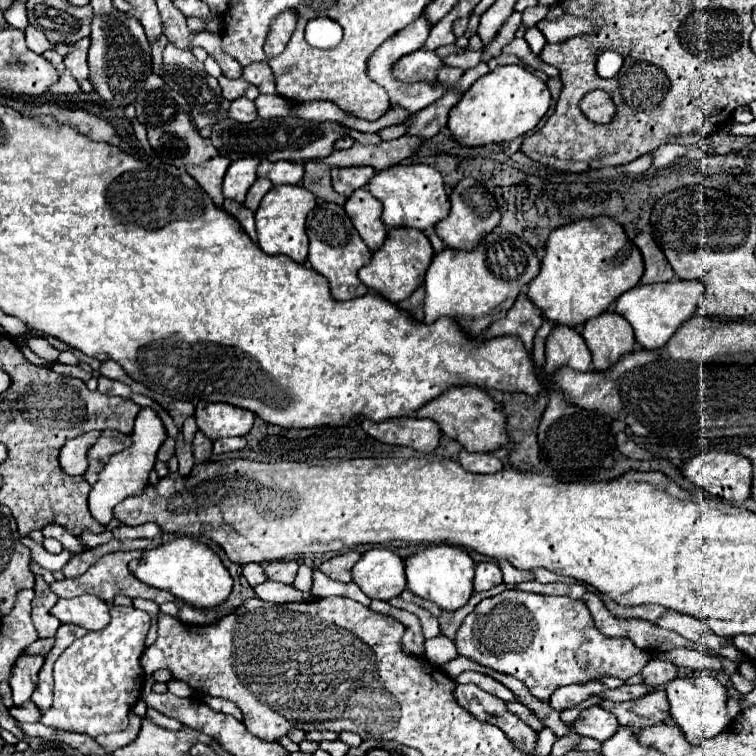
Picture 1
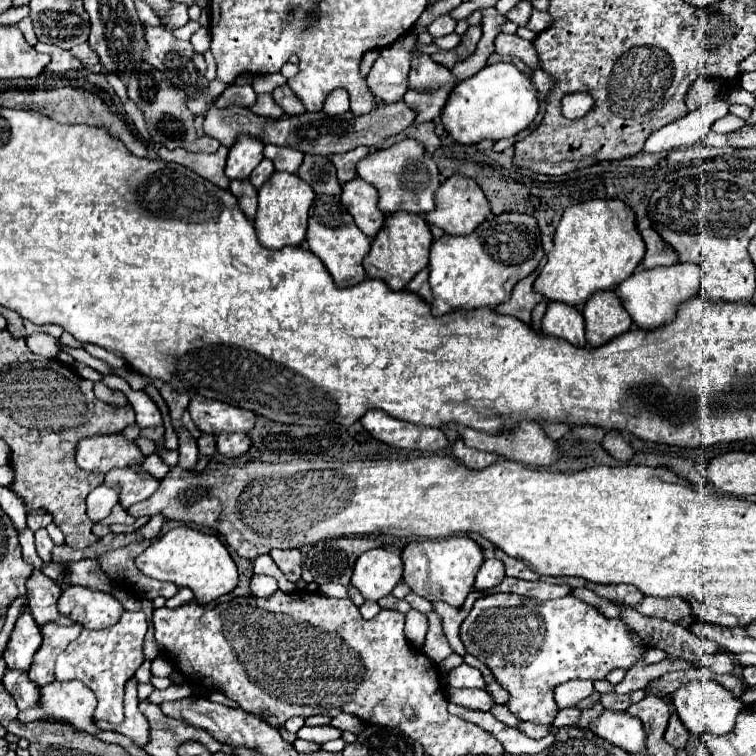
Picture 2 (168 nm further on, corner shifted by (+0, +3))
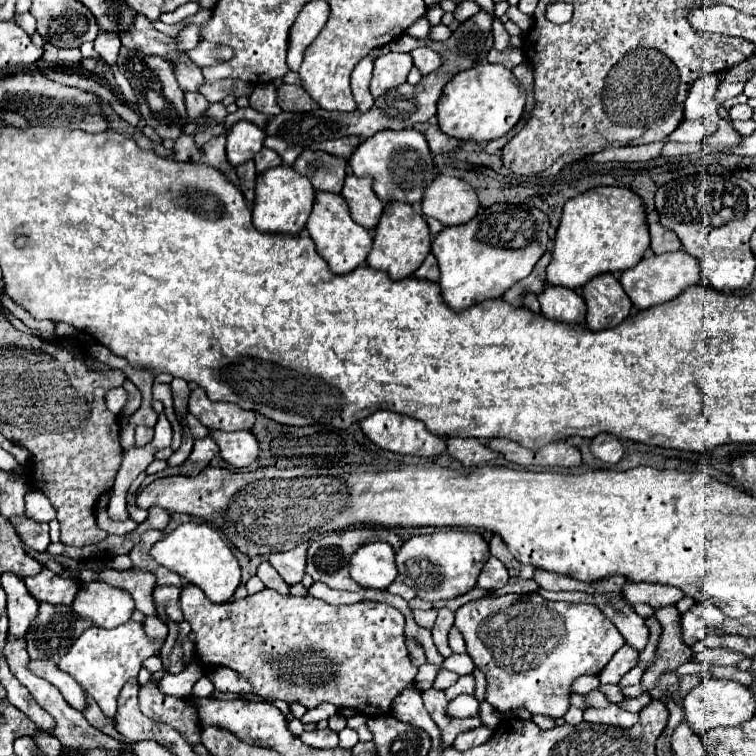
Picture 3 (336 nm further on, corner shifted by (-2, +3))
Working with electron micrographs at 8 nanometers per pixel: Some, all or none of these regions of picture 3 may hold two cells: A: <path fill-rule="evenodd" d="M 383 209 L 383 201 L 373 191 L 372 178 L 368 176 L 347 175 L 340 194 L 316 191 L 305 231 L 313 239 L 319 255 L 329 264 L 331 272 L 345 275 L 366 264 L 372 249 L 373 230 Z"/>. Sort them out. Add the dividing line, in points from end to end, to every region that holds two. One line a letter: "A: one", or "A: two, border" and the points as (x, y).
A: two, border (340, 194), (348, 207), (350, 215), (357, 222), (372, 231)

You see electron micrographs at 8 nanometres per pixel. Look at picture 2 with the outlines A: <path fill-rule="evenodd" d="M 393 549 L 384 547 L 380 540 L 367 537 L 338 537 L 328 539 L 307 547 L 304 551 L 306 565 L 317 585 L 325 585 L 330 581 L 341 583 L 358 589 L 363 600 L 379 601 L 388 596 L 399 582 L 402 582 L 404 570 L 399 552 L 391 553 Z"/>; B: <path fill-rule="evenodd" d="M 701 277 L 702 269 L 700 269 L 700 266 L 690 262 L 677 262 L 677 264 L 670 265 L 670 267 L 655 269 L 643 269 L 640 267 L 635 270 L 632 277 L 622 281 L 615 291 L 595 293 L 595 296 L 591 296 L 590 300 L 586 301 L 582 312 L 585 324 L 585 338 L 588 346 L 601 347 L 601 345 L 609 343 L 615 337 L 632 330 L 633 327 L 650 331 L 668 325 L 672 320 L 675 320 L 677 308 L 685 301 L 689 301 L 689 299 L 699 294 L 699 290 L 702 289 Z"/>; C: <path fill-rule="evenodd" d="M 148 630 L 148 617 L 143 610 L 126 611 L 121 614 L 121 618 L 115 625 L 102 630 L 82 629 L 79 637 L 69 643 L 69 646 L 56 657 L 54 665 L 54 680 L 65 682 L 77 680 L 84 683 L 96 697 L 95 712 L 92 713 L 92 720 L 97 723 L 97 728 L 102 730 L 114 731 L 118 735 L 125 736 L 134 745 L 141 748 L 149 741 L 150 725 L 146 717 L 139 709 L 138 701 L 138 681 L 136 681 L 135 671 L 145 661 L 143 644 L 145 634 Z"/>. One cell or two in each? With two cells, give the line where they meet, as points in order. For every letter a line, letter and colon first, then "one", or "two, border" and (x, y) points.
A: two, border (383, 546), (379, 545), (370, 548), (356, 559), (349, 581), (350, 585)
B: two, border (615, 291), (616, 296), (630, 316), (634, 326)
C: two, border (133, 676), (125, 684), (123, 692), (122, 722), (97, 723)

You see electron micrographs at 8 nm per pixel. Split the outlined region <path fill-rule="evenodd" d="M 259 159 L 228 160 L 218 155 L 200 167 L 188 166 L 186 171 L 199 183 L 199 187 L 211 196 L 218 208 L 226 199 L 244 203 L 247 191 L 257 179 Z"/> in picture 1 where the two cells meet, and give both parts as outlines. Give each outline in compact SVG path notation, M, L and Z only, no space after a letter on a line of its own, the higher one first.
M218 155L200 167L188 166L185 168L188 174L191 174L195 181L199 183L199 187L211 196L213 203L218 208L223 207L226 200L222 193L222 184L230 164L232 164L232 160L228 160L223 155Z
M252 157L232 161L222 184L225 199L244 203L247 191L257 179L256 172L259 163L259 159L252 159Z

